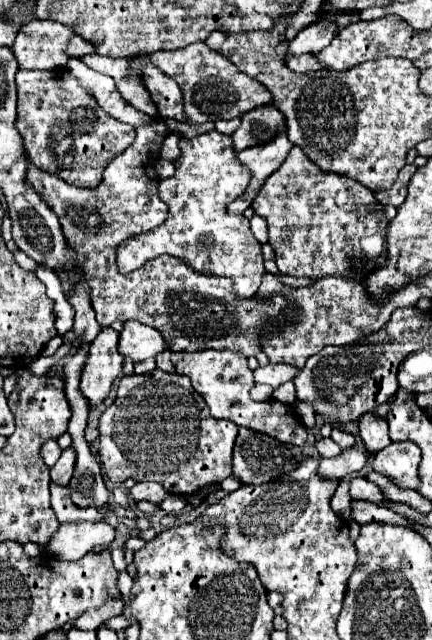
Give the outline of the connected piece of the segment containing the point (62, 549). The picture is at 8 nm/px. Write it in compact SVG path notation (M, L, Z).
M62 523L46 545L46 551L58 561L78 561L96 545L108 547L114 541L114 527L98 523Z

